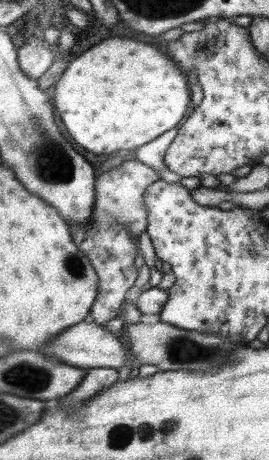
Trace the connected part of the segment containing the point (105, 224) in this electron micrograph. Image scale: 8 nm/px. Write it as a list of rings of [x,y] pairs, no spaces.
[[[133,157],[112,170],[96,177],[94,185],[94,211],[90,225],[76,225],[67,222],[74,244],[88,257],[98,276],[98,295],[91,309],[89,321],[100,326],[110,320],[122,318],[121,307],[126,298],[126,292],[134,286],[137,279],[137,268],[134,258],[138,254],[139,236],[148,230],[149,212],[144,205],[144,194],[150,184],[160,180],[156,169],[146,166]]]

